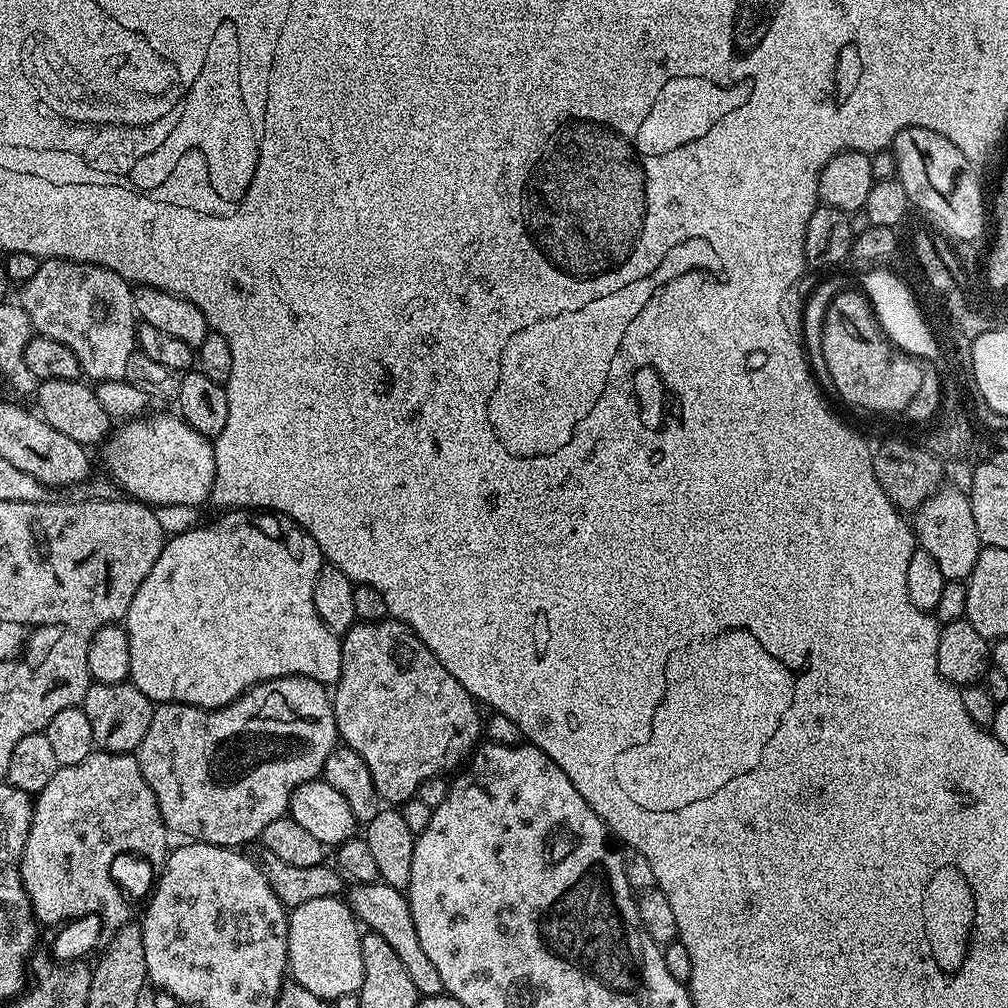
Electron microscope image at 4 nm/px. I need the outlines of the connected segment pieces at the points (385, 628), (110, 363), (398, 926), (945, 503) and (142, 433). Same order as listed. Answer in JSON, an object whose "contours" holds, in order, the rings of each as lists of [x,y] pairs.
{"contours":[[[[395,618],[357,622],[352,625],[349,632],[343,633],[340,649],[342,650],[342,670],[331,693],[332,709],[336,719],[336,735],[347,747],[355,750],[362,758],[362,762],[366,762],[366,766],[370,766],[370,778],[374,778],[374,786],[385,805],[405,804],[406,801],[415,797],[418,786],[422,786],[426,778],[444,776],[448,774],[448,771],[451,773],[465,763],[466,757],[477,747],[482,736],[482,715],[477,708],[477,701],[473,700],[472,695],[464,689],[462,682],[458,682],[458,678],[454,678],[454,674],[450,674],[450,670],[446,670],[446,666],[442,666],[442,662],[438,662],[434,654],[430,654],[428,647],[413,634],[407,624]]],[[[42,260],[34,276],[19,290],[18,303],[26,310],[33,329],[41,336],[54,338],[54,342],[62,342],[62,346],[70,346],[89,381],[124,379],[126,362],[138,348],[133,285],[114,270],[97,264]]],[[[383,882],[352,884],[346,892],[346,903],[357,921],[367,931],[378,934],[382,938],[386,938],[386,942],[390,942],[390,947],[394,949],[394,954],[398,954],[402,966],[406,966],[406,974],[410,974],[410,982],[414,982],[421,997],[439,996],[444,992],[438,970],[430,963],[430,958],[426,958],[426,954],[418,942],[418,930],[414,930],[414,918],[410,914],[408,898],[401,889]]],[[[943,492],[936,499],[919,512],[912,516],[910,523],[914,529],[917,545],[938,562],[942,569],[945,581],[967,581],[968,576],[974,570],[974,562],[978,562],[978,554],[982,547],[977,530],[973,527],[971,512],[964,503],[963,497],[955,492]]],[[[153,412],[125,419],[120,429],[103,441],[104,468],[121,493],[149,506],[166,504],[170,508],[192,508],[213,495],[213,441],[198,434],[178,414]]]]}

